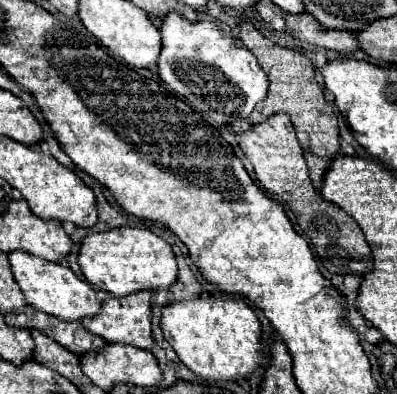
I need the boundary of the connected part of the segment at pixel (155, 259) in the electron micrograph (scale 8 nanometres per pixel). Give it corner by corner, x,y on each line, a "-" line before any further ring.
120,227
104,233
90,233
82,241
78,263
88,283
102,291
108,291
114,297
132,295
142,289
168,289
172,287
172,283
176,283
178,275
176,255
172,253
172,247
152,231
138,227

